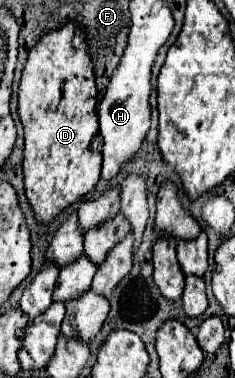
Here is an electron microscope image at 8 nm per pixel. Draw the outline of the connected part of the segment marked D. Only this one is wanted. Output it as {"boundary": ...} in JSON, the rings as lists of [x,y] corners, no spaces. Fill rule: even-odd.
{"boundary":[[[66,24],[48,32],[30,50],[18,88],[18,114],[24,126],[24,188],[38,224],[50,224],[70,204],[90,194],[100,180],[100,136],[96,116],[94,72],[90,72],[90,56],[86,56],[86,40],[82,40],[80,24]]]}

